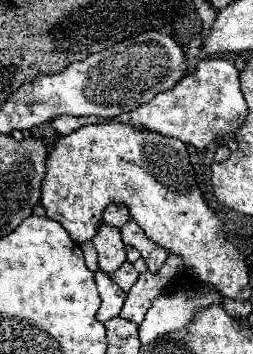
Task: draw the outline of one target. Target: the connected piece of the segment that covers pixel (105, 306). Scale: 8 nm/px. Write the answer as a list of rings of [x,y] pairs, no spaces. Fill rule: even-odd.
[[[102,270],[96,272],[96,286],[98,286],[100,298],[102,298],[102,304],[100,304],[100,310],[98,310],[96,318],[100,322],[106,322],[106,320],[110,320],[110,318],[120,314],[124,298],[126,298],[126,292],[114,280],[110,280]]]

